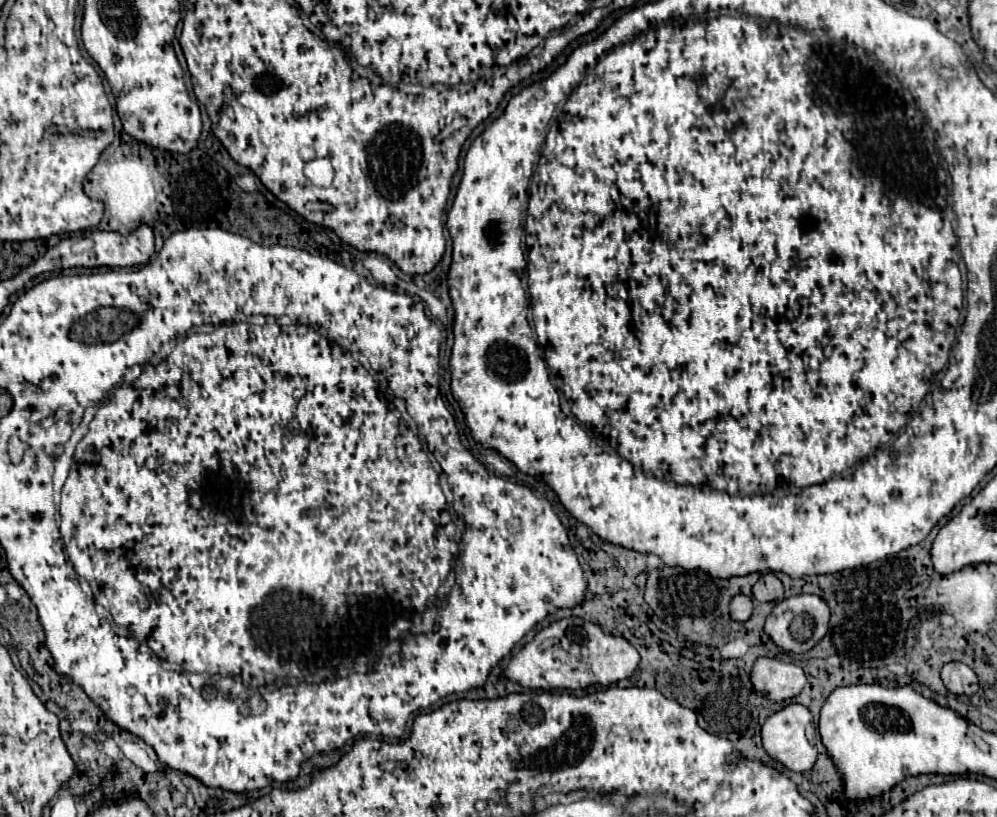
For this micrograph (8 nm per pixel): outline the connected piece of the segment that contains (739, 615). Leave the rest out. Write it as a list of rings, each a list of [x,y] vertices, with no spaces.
[[[734,596],[730,602],[730,618],[746,622],[752,616],[752,600],[748,596]]]

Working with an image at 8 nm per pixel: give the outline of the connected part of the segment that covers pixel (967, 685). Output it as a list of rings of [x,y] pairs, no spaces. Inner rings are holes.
[[[948,662],[942,668],[942,682],[948,692],[956,696],[972,696],[978,690],[978,678],[970,666],[962,662]]]

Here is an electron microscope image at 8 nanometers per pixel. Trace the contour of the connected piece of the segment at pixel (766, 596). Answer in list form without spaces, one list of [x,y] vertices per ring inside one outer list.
[[[762,574],[752,588],[752,594],[760,602],[776,602],[784,598],[784,588],[774,574]]]

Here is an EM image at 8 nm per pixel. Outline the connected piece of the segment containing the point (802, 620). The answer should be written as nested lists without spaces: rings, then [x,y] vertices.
[[[800,594],[800,596],[786,598],[774,606],[772,614],[766,618],[764,632],[778,648],[794,654],[804,654],[824,638],[828,630],[828,622],[830,622],[830,610],[826,602],[814,594]]]

